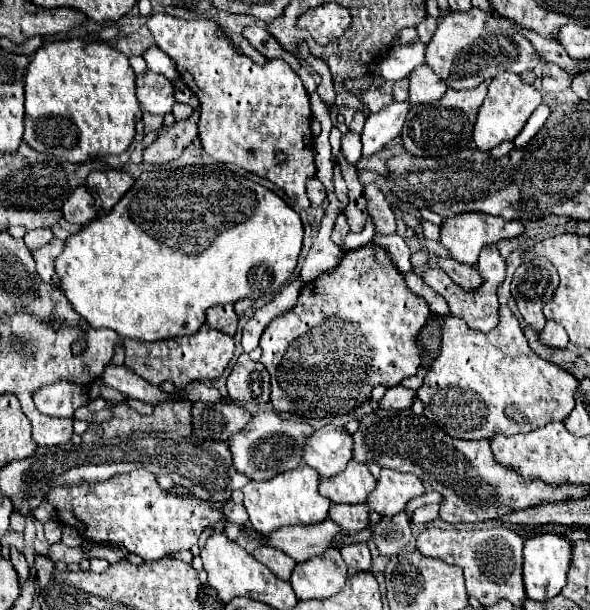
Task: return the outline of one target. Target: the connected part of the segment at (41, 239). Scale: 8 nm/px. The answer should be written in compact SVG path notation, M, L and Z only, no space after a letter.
M33 228L33 230L27 230L27 234L25 234L23 240L25 240L27 248L33 252L33 250L43 248L43 246L49 244L51 240L55 240L55 236L53 236L51 228Z

